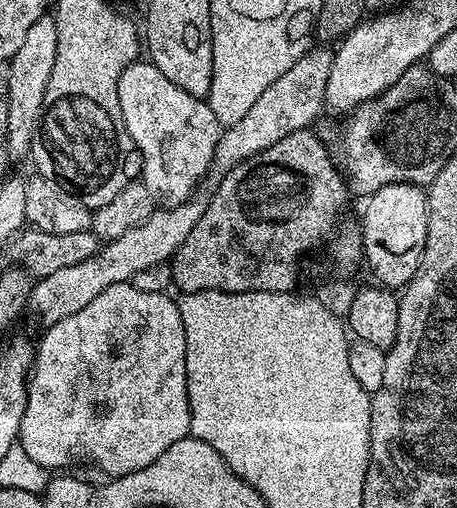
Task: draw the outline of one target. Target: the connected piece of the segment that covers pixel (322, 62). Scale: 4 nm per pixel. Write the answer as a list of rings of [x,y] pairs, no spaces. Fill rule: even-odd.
[[[313,47],[304,57],[300,57],[263,95],[251,106],[251,111],[239,119],[239,123],[228,126],[222,132],[219,143],[215,147],[213,162],[205,176],[201,178],[200,185],[194,189],[192,195],[183,203],[168,207],[157,207],[143,223],[137,227],[131,227],[131,231],[123,231],[119,239],[106,241],[101,249],[89,259],[83,259],[83,263],[75,263],[75,267],[63,267],[54,271],[52,275],[40,278],[32,286],[28,304],[45,323],[52,323],[59,319],[67,319],[67,315],[75,315],[99,295],[99,291],[107,291],[107,287],[115,287],[115,283],[124,281],[132,282],[133,276],[140,270],[151,267],[154,263],[163,263],[172,258],[174,251],[191,235],[195,223],[203,219],[203,211],[211,203],[213,193],[223,183],[227,171],[231,171],[239,163],[251,159],[251,155],[259,155],[259,151],[267,151],[267,147],[279,143],[279,139],[287,139],[300,129],[309,129],[312,121],[320,115],[325,102],[325,88],[327,87],[327,75],[331,75],[331,63],[333,53],[325,50],[325,47]]]

